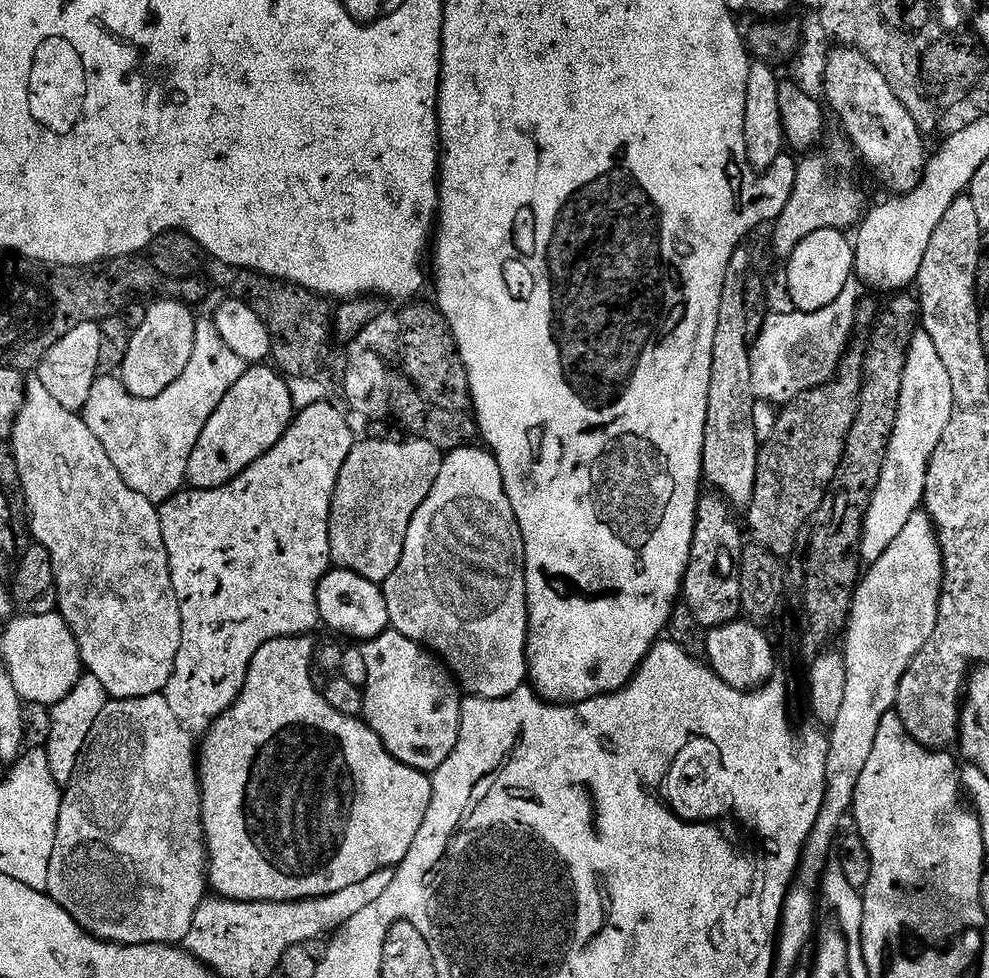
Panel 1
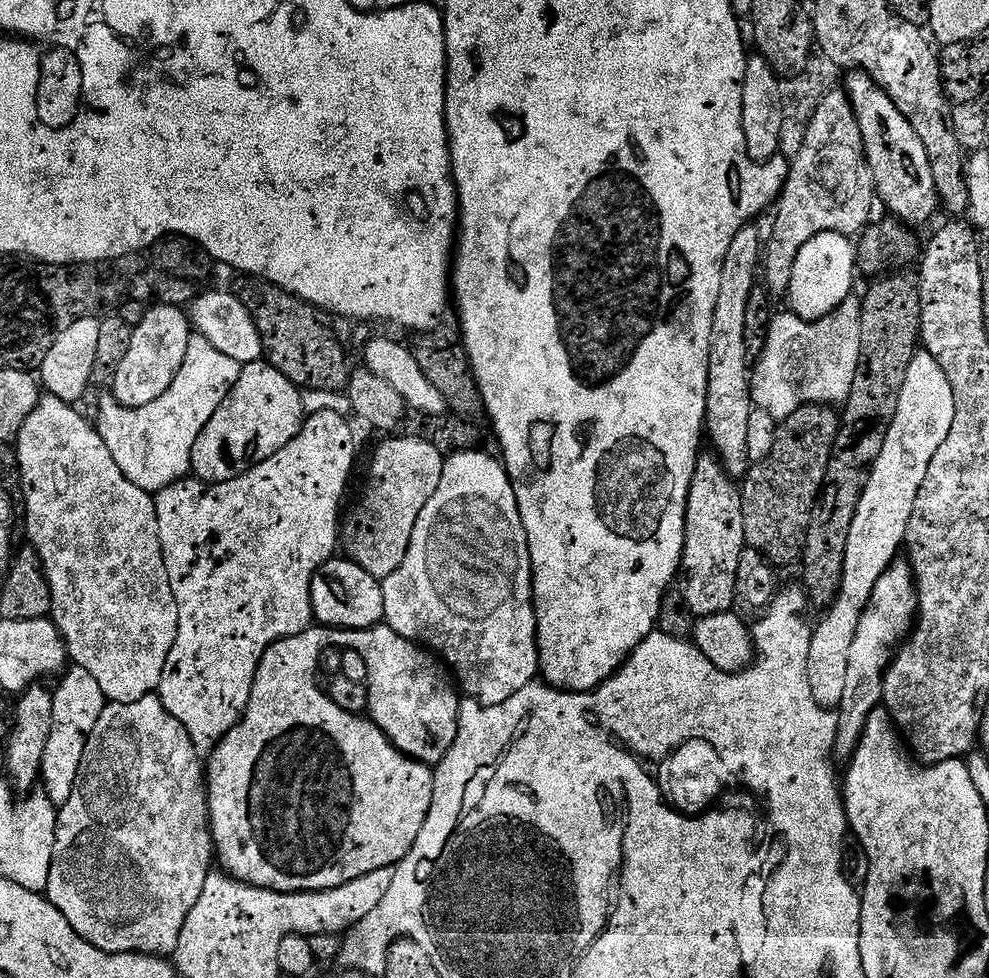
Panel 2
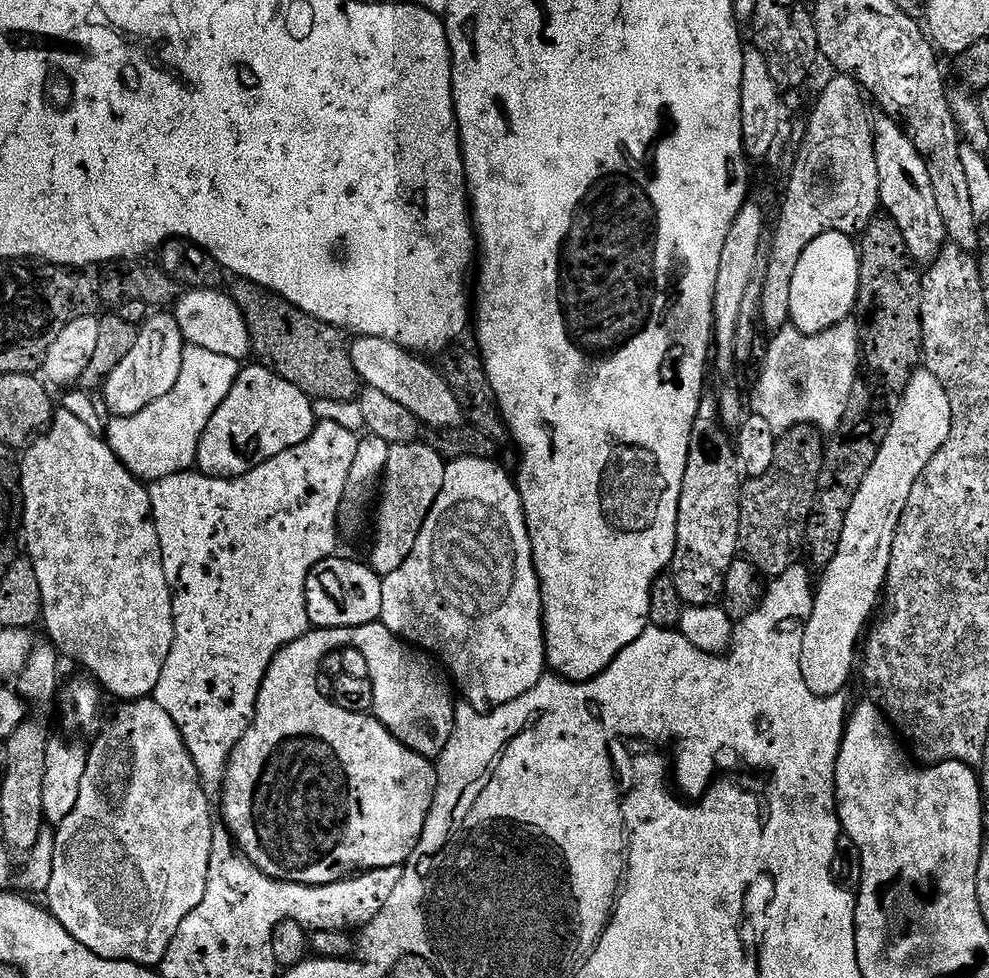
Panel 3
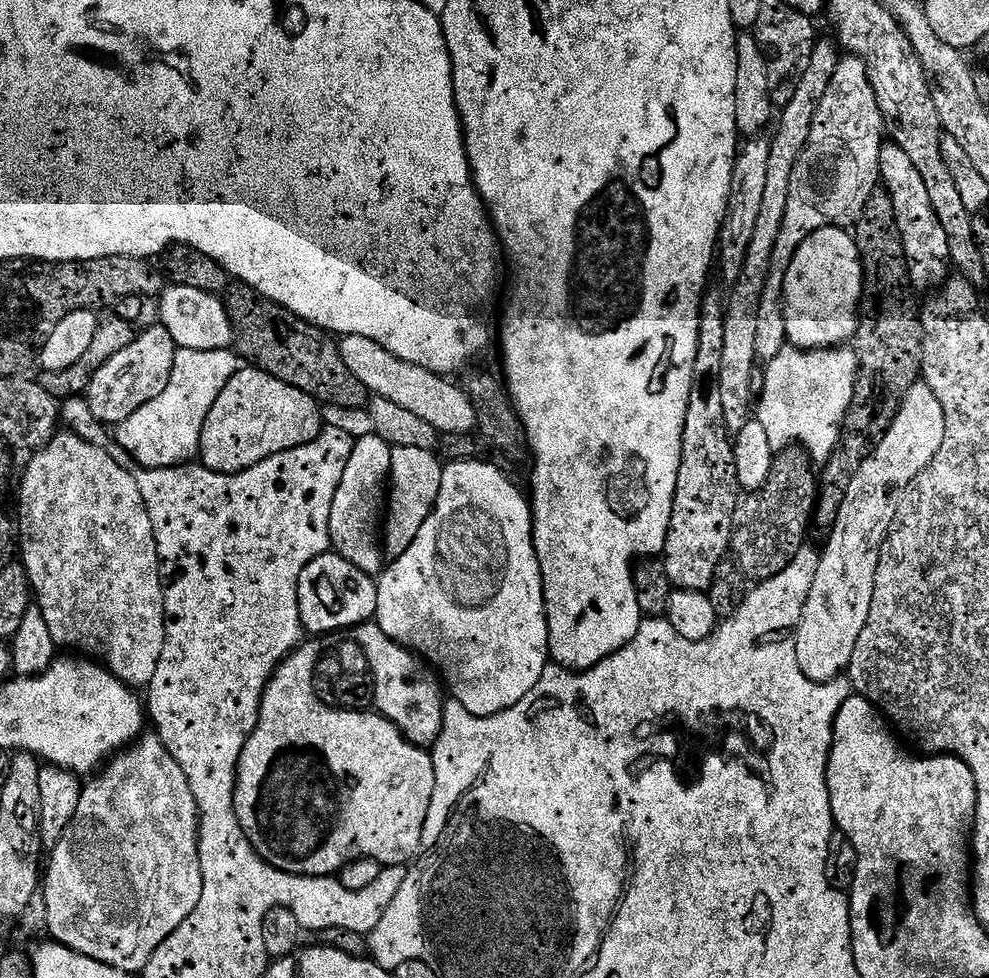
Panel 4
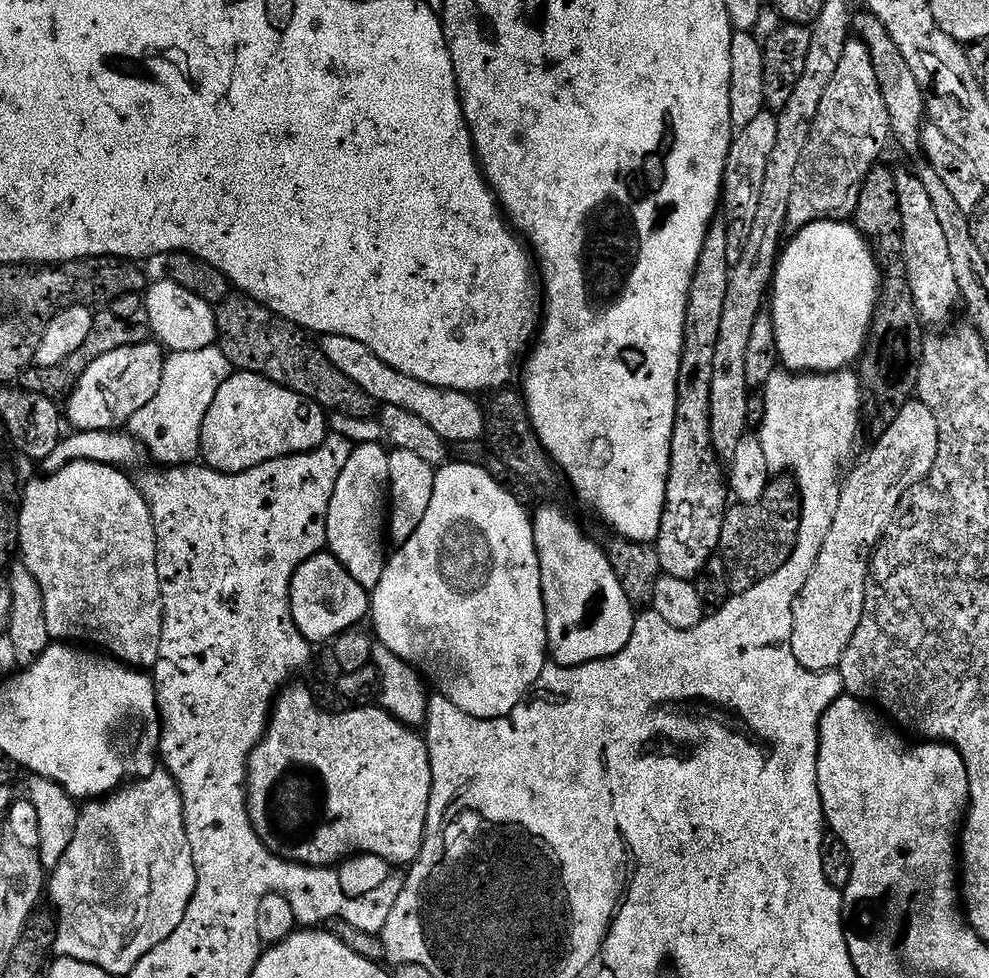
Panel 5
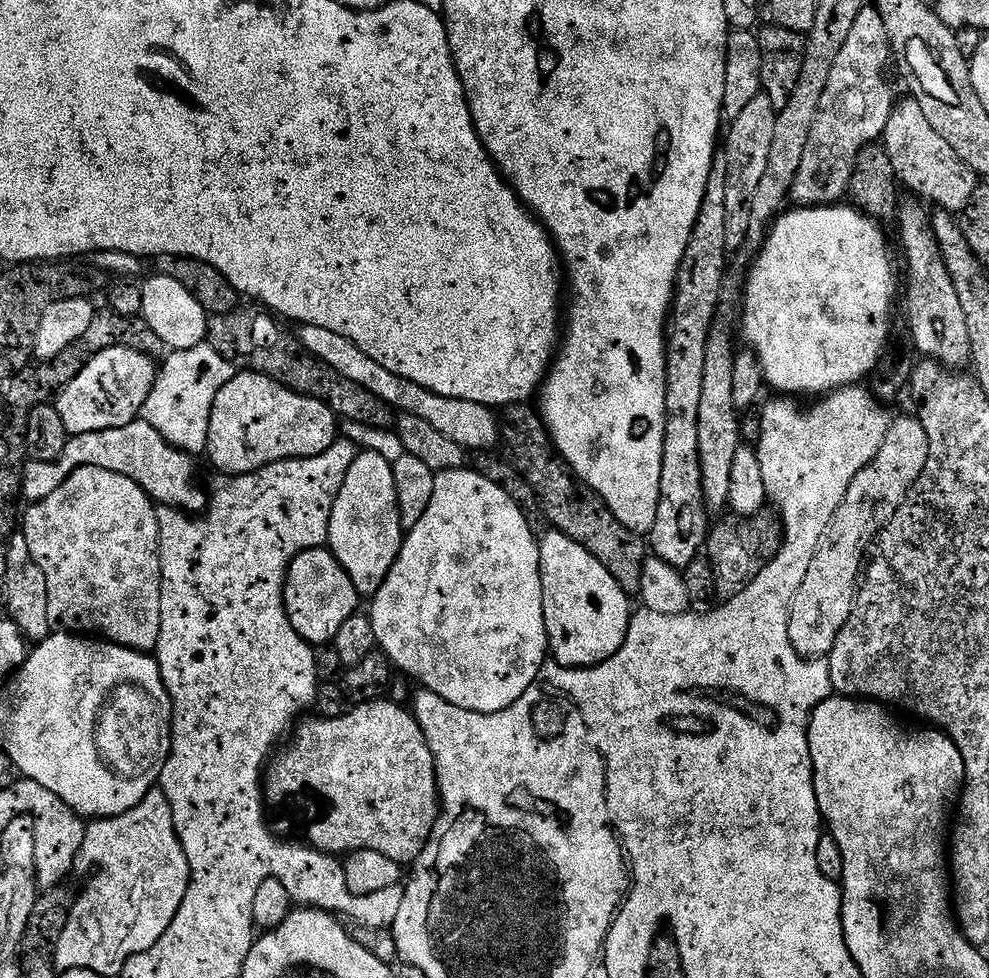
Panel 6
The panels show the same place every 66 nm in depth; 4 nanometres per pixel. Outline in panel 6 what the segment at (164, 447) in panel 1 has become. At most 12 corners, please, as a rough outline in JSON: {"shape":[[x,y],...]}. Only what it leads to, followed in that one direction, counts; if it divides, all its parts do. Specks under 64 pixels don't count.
{"shape":[[207,342],[169,351],[142,418],[193,458],[238,370]]}

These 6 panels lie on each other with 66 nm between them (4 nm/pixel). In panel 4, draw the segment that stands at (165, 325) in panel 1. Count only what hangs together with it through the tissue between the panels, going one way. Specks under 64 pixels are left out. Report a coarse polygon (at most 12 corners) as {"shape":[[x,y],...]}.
{"shape":[[163,326],[141,331],[86,393],[109,426],[168,388],[178,349]]}

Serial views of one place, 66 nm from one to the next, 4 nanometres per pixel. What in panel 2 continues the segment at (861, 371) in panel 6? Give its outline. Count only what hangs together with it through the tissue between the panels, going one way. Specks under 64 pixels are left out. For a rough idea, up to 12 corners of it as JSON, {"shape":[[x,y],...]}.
{"shape":[[837,232],[810,238],[786,297],[804,320],[853,295],[858,248]]}

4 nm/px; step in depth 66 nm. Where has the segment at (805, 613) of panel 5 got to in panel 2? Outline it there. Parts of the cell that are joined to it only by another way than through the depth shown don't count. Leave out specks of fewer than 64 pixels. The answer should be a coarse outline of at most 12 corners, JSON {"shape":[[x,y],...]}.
{"shape":[[929,352],[854,510],[840,588],[812,629],[808,681],[839,709],[858,622],[897,559],[954,426]]}

